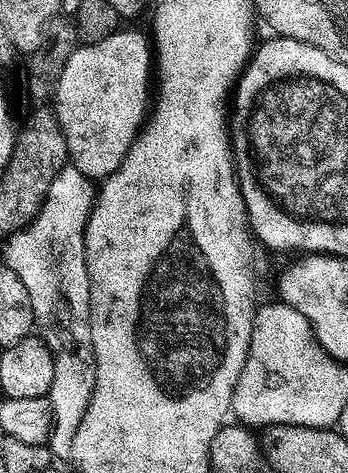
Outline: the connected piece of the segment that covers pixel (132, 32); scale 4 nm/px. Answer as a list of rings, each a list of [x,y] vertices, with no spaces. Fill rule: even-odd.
[[[126,26],[108,34],[108,38],[100,38],[100,42],[82,44],[72,54],[72,58],[68,58],[68,66],[64,66],[64,74],[60,74],[58,85],[52,93],[52,107],[58,115],[58,121],[64,130],[64,138],[68,142],[69,163],[78,168],[80,174],[84,174],[92,181],[101,182],[116,171],[120,162],[124,162],[132,142],[146,124],[152,108],[150,76],[152,80],[151,41],[147,33],[145,36],[144,33]]]

